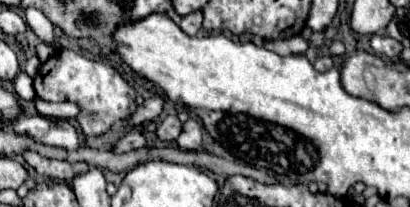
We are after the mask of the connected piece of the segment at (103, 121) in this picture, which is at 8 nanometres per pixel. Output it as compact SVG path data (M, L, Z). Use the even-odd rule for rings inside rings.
M58 50L50 56L38 70L34 78L36 94L48 102L78 102L86 114L92 114L94 122L78 122L86 136L96 136L106 132L114 122L130 118L136 110L136 90L110 66L104 62L88 60L74 50Z

